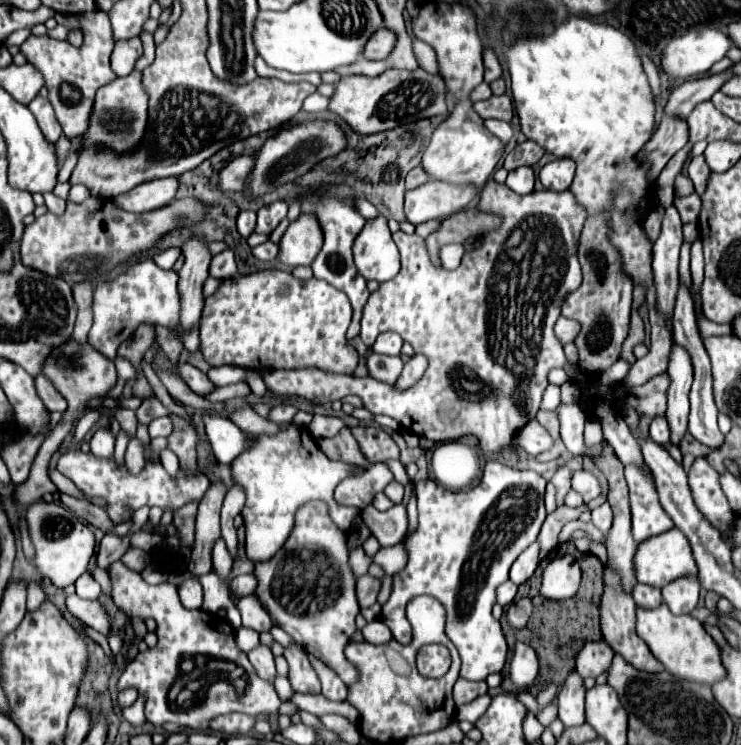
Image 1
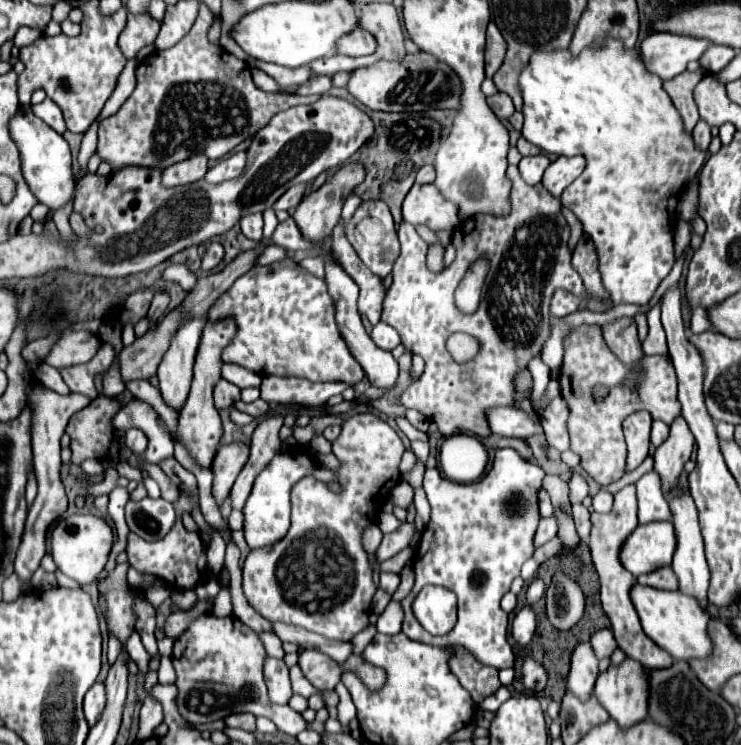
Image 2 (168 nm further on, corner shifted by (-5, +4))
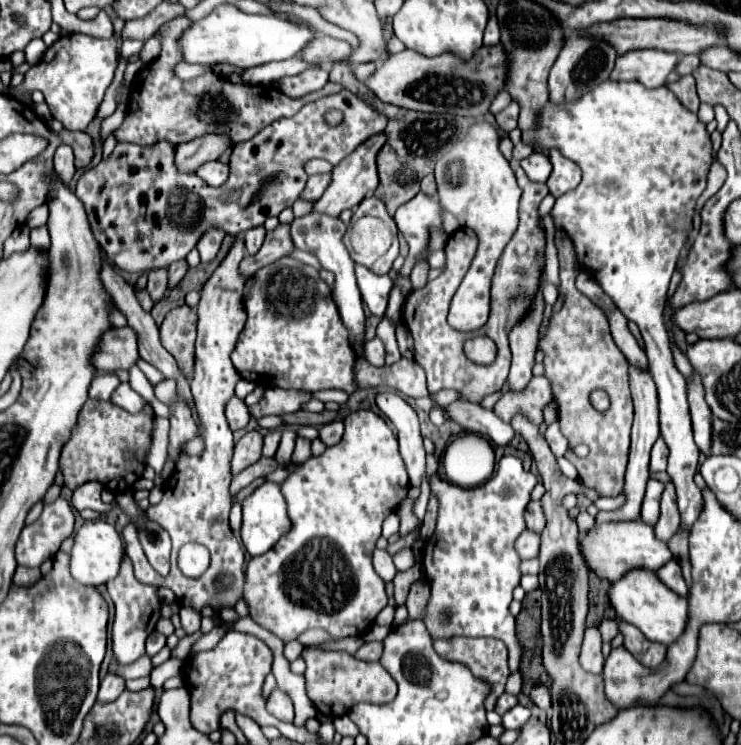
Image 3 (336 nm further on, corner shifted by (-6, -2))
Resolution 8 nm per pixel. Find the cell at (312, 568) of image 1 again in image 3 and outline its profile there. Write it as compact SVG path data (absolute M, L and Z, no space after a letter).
M363 409L353 411L343 423L345 435L337 445L325 449L319 457L309 457L279 483L287 501L291 529L273 549L247 563L243 599L249 603L249 615L253 613L255 623L269 629L285 643L313 627L329 631L335 639L357 637L375 623L375 617L387 605L383 579L375 573L371 555L381 537L383 519L407 497L409 479L405 475L405 465L401 463L397 437L377 413Z

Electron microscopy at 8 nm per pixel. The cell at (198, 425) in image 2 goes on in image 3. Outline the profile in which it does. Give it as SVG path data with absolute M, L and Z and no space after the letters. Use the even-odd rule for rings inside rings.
M235 237L227 257L221 265L213 271L205 287L201 289L201 301L197 307L199 313L199 327L197 327L197 343L195 343L195 373L191 379L191 391L195 397L195 407L199 411L203 423L203 439L205 451L201 457L181 457L175 465L175 471L165 481L163 499L159 505L151 505L147 509L147 519L159 523L171 535L171 571L163 579L147 561L145 551L137 537L137 527L133 523L123 527L123 541L125 541L125 555L133 563L135 577L153 587L169 587L175 595L179 605L189 605L195 611L201 611L205 605L221 611L225 607L235 607L235 603L243 597L245 585L245 553L235 539L229 527L229 509L233 505L229 483L231 483L231 457L233 457L233 433L225 419L225 405L235 395L235 385L241 379L237 369L231 363L231 351L237 343L239 333L245 325L245 307L243 307L243 289L247 277L239 271L239 263L245 257L245 243L243 237ZM183 543L201 543L211 553L211 565L199 579L185 577L177 567L177 551ZM219 573L231 573L235 577L233 587L219 591L213 581Z

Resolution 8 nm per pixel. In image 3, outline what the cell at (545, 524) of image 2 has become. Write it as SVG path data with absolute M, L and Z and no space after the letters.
M523 531L523 533L517 537L517 541L515 541L517 555L519 555L521 559L533 559L533 557L537 557L539 541L541 541L539 535L533 535L531 531Z

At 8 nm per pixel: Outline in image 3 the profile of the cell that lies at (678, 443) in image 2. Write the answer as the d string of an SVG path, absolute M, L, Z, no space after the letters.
M665 483L665 491L663 491L663 499L661 499L661 517L655 523L655 537L659 541L669 541L681 523L681 515L677 509L677 495L675 495L675 487L673 483Z

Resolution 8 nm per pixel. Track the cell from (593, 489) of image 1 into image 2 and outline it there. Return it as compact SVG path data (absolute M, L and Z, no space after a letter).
M574 473L570 479L570 499L572 503L582 503L584 497L588 497L588 483L582 475Z

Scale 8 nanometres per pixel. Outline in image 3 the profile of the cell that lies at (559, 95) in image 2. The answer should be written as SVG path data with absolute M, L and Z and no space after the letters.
M605 81L601 83L601 87L595 87L593 91L577 99L577 103L547 103L543 107L543 115L539 115L539 129L523 133L523 141L527 145L535 143L535 147L543 153L549 153L549 149L557 147L567 159L575 161L583 171L581 183L575 189L563 193L555 201L551 217L555 227L569 235L569 239L575 245L577 257L583 257L583 265L593 273L603 291L613 299L621 313L629 321L635 321L641 329L645 353L649 357L649 373L659 393L661 437L669 447L667 473L671 475L673 485L677 489L681 525L691 529L693 521L697 519L703 507L701 491L693 483L699 449L693 441L691 431L687 383L675 367L669 333L663 321L663 311L669 281L675 271L679 253L693 229L695 203L699 195L705 191L707 173L713 161L713 149L705 123L701 123L695 113L683 107L681 101L665 85L659 89L647 89L635 81Z

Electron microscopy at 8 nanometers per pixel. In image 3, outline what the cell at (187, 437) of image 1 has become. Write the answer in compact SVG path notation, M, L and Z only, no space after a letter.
M161 267L161 269L151 269L149 271L149 283L147 283L147 291L151 295L153 301L157 301L165 289L167 289L167 281L169 281L169 273L167 273L167 267Z

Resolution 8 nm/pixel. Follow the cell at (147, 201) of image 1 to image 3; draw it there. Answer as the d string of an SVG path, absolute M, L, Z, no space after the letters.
M201 135L193 141L181 143L177 147L175 163L183 171L197 171L197 167L205 161L219 159L219 155L231 147L229 135Z

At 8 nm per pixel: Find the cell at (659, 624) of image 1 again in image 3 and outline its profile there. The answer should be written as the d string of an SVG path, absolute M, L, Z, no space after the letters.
M633 569L633 571L625 573L623 579L611 583L609 599L611 599L611 605L617 611L619 619L629 625L639 627L649 641L671 645L685 629L687 599L681 595L673 595L673 591L669 591L669 587L665 587L661 583L661 579L657 577L655 571Z

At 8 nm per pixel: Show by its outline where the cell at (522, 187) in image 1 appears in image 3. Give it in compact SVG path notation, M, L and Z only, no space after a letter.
M533 151L529 157L525 157L521 161L521 167L527 173L527 177L531 181L537 181L537 183L545 183L549 173L551 173L549 157L545 153L541 153L541 151Z

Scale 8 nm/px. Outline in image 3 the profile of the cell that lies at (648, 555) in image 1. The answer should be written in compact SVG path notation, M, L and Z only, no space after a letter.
M613 521L593 525L583 537L579 537L579 547L587 563L587 569L595 573L599 579L607 579L611 583L621 579L629 569L635 567L657 571L657 567L665 565L673 557L667 543L657 541L657 537L653 535L653 527L645 525L643 521Z

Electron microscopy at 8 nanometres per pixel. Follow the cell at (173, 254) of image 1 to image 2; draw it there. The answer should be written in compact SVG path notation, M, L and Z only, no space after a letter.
M174 263L174 265L168 265L164 269L164 281L176 281L182 289L192 289L196 285L196 277L190 273L188 265L184 263Z

